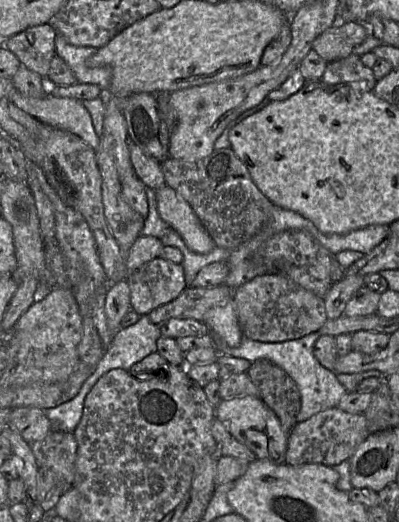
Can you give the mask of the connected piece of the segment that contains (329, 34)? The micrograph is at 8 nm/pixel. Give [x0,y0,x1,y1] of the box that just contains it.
[312,25,354,62]

